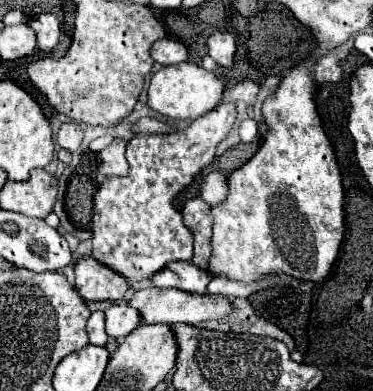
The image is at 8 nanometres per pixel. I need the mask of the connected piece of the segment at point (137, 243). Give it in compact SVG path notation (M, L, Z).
M222 103L174 135L132 137L126 147L130 171L124 177L106 177L94 195L92 257L132 283L150 279L172 261L192 261L194 237L172 201L214 161L216 147L234 121L236 107Z

